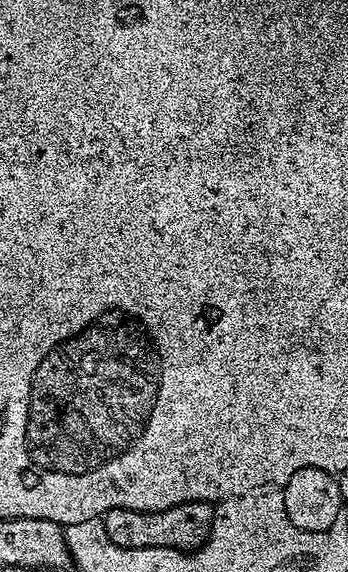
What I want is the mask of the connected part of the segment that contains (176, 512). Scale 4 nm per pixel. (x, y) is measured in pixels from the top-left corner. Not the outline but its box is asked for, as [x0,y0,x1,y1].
[103,501,214,551]

